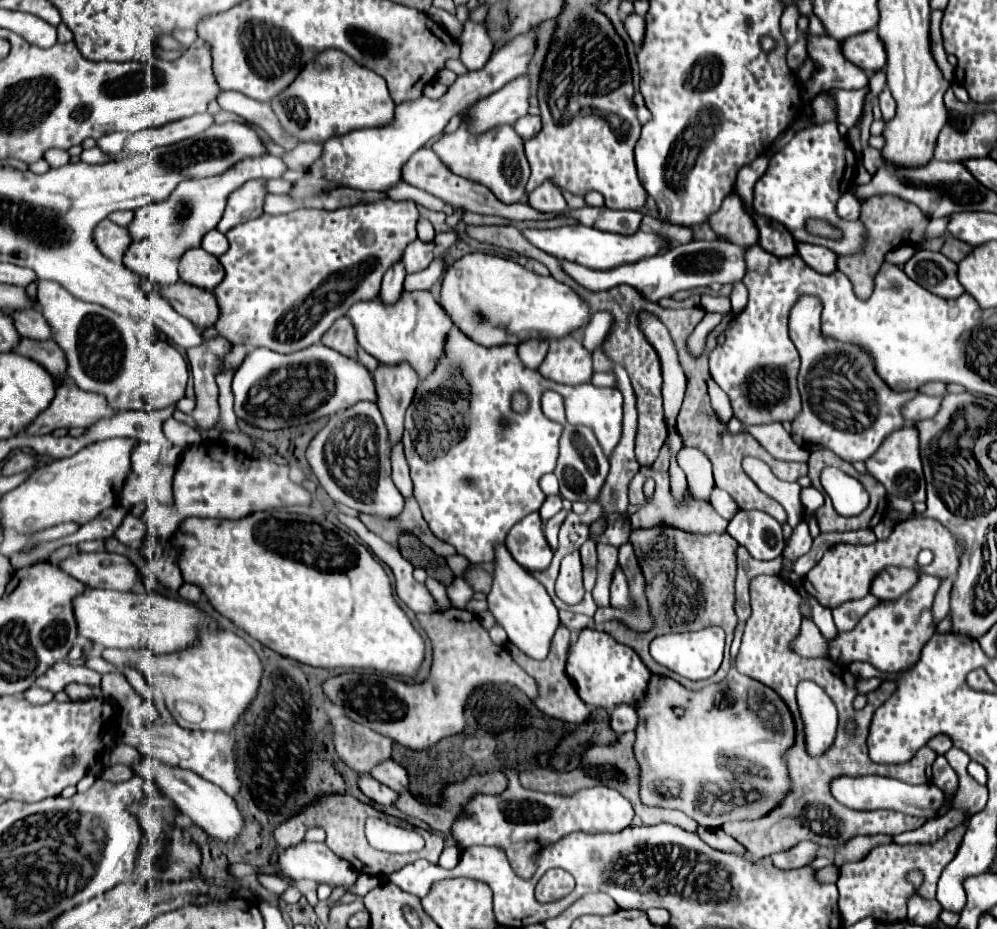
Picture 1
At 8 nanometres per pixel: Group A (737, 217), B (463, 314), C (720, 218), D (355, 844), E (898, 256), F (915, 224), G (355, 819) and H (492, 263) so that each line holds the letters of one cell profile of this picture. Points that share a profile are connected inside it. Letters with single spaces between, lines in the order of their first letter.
A C
B H
D G
E
F

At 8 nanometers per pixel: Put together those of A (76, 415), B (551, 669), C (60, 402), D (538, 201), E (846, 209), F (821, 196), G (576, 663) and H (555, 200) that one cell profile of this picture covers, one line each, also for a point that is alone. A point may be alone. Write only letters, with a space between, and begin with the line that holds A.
A C
B
D H
E
F
G

